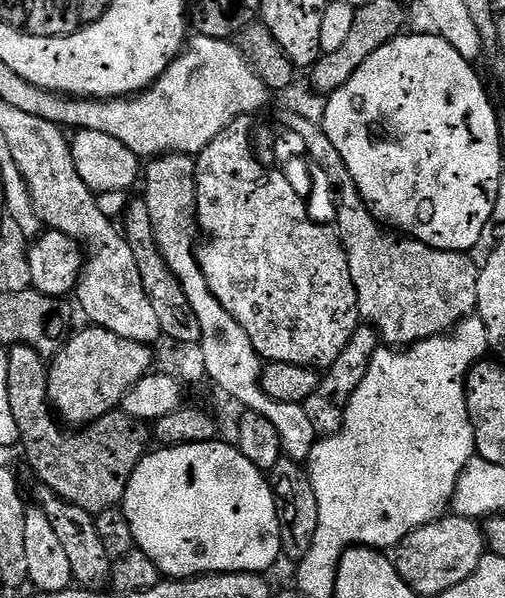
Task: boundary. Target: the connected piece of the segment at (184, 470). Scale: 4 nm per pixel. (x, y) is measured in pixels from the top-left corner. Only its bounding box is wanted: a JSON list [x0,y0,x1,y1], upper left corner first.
[123,440,281,580]

